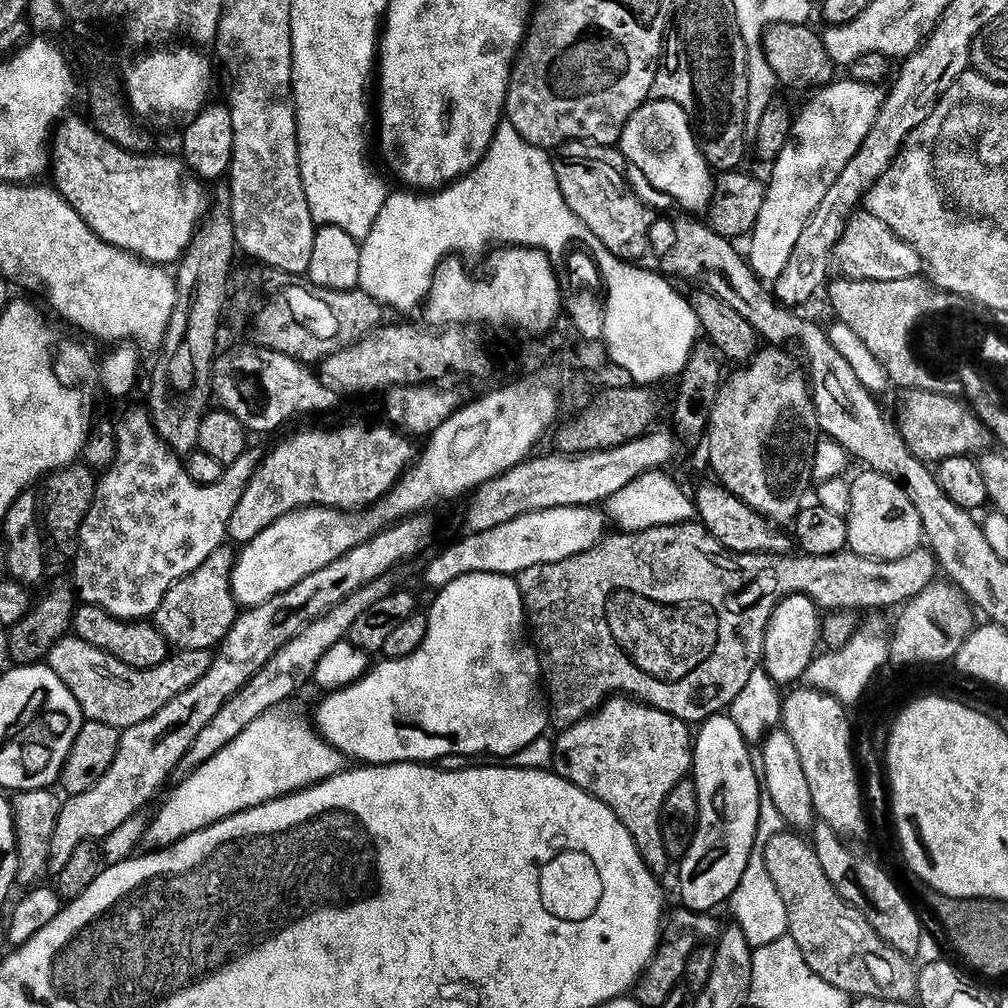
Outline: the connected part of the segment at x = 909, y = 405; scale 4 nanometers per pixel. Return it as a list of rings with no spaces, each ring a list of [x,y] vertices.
[[[908,390],[903,393],[904,413],[900,416],[898,431],[914,458],[923,460],[929,466],[939,465],[942,460],[972,456],[985,451],[990,441],[988,427],[965,404],[963,399],[943,396],[943,391],[926,392]]]

